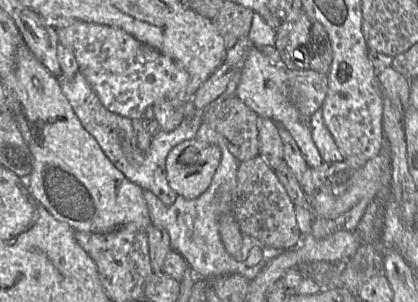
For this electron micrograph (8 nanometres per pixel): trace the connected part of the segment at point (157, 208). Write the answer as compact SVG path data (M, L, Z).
M202 122L199 125L195 139L216 145L221 152L221 159L210 186L194 199L185 199L178 196L171 205L164 204L151 191L144 190L144 198L148 206L151 224L168 232L171 249L178 252L185 259L188 266L194 270L198 277L214 279L219 276L239 274L252 282L270 260L279 256L285 250L265 246L256 238L242 234L242 248L236 259L226 252L218 228L219 188L221 186L230 186L231 189L236 188L239 161L229 151L225 138L207 123Z

